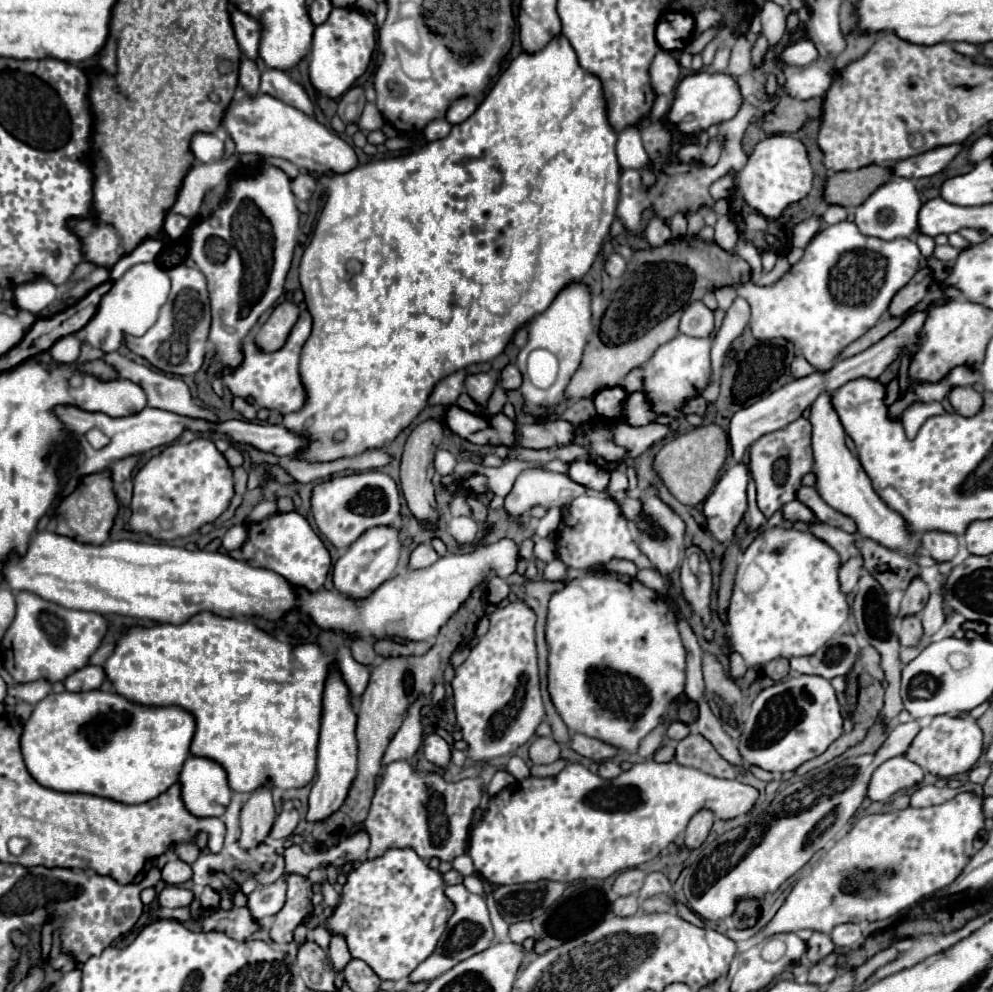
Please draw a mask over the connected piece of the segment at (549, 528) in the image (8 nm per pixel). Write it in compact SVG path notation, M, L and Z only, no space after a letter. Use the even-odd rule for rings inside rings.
M557 507L547 509L547 515L543 519L539 519L537 523L537 535L539 537L549 537L549 533L555 531L555 527L559 527L559 519L561 519L561 511Z

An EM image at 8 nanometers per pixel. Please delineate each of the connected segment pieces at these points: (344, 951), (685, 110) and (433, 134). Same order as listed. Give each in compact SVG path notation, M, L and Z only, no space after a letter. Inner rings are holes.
M335 935L331 937L331 943L329 943L329 951L327 951L335 971L343 971L347 967L347 963L351 961L351 955L349 955L349 949L347 949L347 943L343 937Z
M699 71L687 75L675 89L671 107L667 111L667 125L671 125L675 131L683 135L699 135L707 131L713 125L721 125L729 119L733 119L743 105L743 95L739 89L739 83L729 73L713 73L713 71Z
M433 119L433 121L429 121L425 125L425 131L423 133L425 133L425 139L427 141L435 141L435 139L447 137L449 129L451 129L451 125L449 125L447 119Z

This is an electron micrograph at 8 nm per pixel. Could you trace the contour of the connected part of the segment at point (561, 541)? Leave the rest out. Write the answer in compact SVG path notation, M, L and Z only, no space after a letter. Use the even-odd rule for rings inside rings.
M607 493L575 497L569 503L569 507L565 509L561 525L565 529L557 531L555 547L557 547L557 557L567 567L585 569L585 567L595 565L595 563L605 565L611 557L629 559L639 569L649 567L649 559L639 551L639 547L635 543L635 535L631 535L631 525L625 519L619 501L615 497L611 497L611 495L607 495Z

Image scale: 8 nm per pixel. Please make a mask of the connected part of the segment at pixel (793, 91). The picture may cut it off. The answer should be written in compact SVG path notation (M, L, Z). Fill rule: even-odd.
M811 65L803 67L803 71L793 71L793 75L787 77L785 91L789 95L795 95L795 99L813 99L823 97L833 81L833 75L823 65Z

